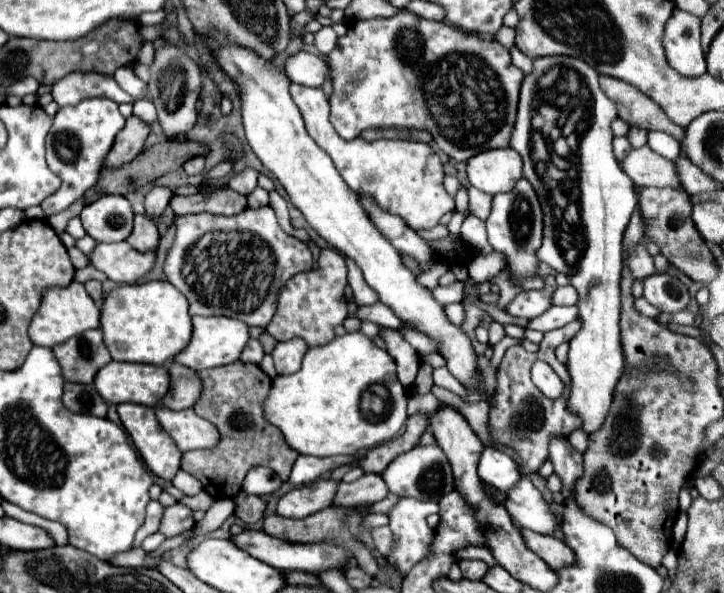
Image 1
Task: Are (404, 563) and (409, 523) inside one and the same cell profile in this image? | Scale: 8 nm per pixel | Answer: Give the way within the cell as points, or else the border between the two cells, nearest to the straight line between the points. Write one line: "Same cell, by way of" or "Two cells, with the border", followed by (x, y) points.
Same cell, by way of (402, 564)

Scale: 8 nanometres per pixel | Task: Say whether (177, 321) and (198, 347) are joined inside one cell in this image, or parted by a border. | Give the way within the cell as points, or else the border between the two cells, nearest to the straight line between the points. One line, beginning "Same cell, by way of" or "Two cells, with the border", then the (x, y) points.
Two cells, with the border (167, 365), (168, 361), (179, 354), (191, 341), (192, 317)

